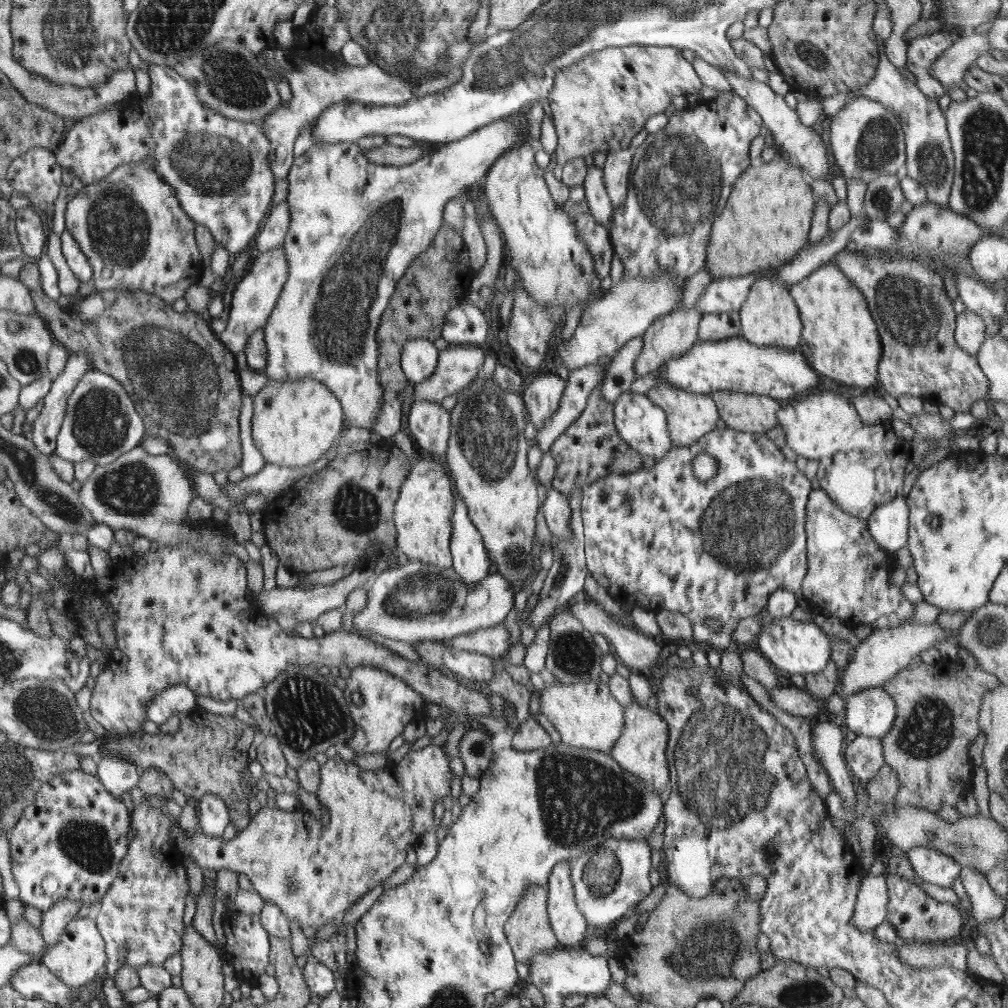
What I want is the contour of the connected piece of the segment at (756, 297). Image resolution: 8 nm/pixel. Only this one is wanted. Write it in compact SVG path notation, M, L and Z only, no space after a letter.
M762 275L750 287L739 310L743 322L741 337L756 346L774 346L790 350L798 350L802 334L802 321L798 307L790 291L780 285L772 275Z

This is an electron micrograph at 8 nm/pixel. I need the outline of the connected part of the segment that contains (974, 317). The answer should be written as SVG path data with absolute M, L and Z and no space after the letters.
M964 310L956 317L955 341L958 346L971 354L977 356L979 348L985 338L986 325L983 317L971 310Z

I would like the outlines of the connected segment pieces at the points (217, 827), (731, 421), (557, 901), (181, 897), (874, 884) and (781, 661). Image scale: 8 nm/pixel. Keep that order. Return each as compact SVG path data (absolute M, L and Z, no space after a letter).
M204 794L197 803L198 826L208 836L221 837L230 822L228 806L218 794Z
M716 391L710 395L720 405L720 418L726 427L766 433L778 424L780 400L740 391Z
M562 861L552 869L552 874L548 884L547 912L550 915L551 927L558 936L558 944L560 947L572 948L572 944L580 942L586 934L586 920L584 916L578 912L576 904L574 904L574 884L570 882L570 868L568 865L573 861Z
M146 795L144 801L134 806L134 838L131 848L119 866L119 876L112 881L111 888L102 897L96 919L106 943L108 963L104 972L113 980L123 964L134 966L139 971L144 964L162 966L168 958L181 952L184 934L182 916L190 888L188 880L182 880L176 874L180 868L178 861L184 860L184 856L170 838L170 829L174 823L179 823L179 820L164 813L162 808L150 806Z
M867 874L856 897L852 924L860 931L873 931L886 921L888 914L888 886L886 874Z
M792 617L773 618L770 624L760 631L757 639L761 654L771 662L777 671L783 671L788 675L818 674L831 661L832 642L812 620L803 622Z

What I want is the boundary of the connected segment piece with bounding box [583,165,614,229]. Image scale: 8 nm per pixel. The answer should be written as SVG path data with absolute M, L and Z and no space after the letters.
M596 165L588 167L583 185L585 201L588 203L596 222L608 225L608 229L610 229L612 221L614 221L614 208L604 186L602 168Z

